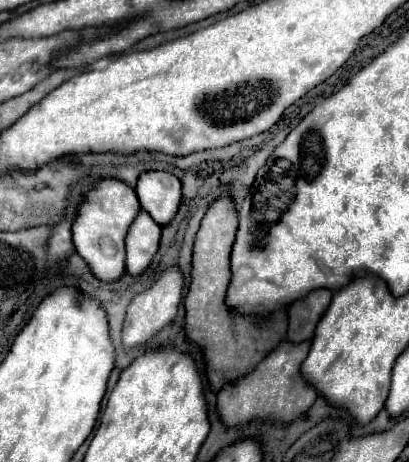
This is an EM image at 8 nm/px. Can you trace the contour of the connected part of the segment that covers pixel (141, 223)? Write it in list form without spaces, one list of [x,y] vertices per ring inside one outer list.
[[[141,211],[125,239],[129,275],[141,275],[151,265],[155,253],[159,251],[159,239],[161,227],[145,211]]]

